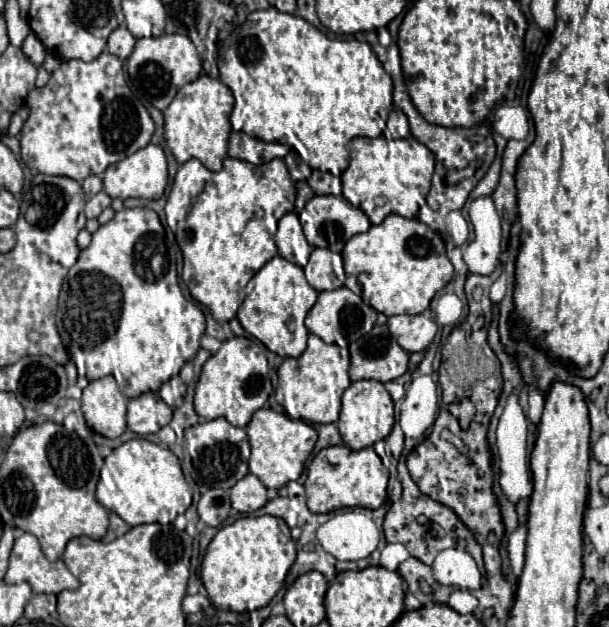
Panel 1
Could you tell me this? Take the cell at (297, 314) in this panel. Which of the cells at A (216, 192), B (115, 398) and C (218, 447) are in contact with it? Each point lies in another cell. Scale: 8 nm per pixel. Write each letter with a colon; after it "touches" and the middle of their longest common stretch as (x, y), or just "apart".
A: touches (249, 281)
B: apart
C: apart

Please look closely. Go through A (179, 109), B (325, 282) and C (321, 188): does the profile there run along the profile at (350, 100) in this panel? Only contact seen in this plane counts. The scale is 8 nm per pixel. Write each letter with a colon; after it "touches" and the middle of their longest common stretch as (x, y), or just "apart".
A: touches (233, 96)
B: apart
C: touches (327, 172)

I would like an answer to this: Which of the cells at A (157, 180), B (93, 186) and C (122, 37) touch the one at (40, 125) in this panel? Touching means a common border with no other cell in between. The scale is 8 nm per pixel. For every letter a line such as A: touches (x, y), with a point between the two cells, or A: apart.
A: touches (125, 157)
B: touches (89, 175)
C: touches (115, 55)

